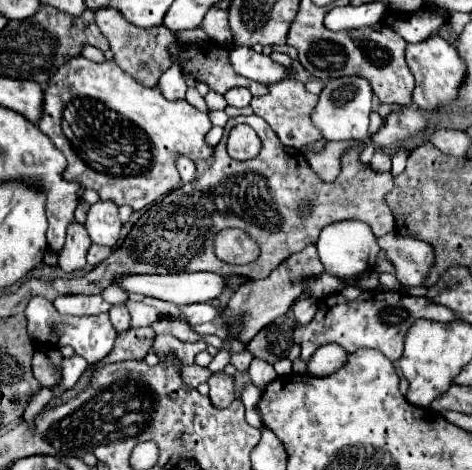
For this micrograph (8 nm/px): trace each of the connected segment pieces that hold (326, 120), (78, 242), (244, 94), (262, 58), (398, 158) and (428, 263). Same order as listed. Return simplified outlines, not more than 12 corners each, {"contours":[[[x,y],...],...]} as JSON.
{"contours":[[[332,79],[312,123],[326,141],[366,141],[372,89]],[[72,221],[58,265],[64,271],[82,269],[90,237],[82,223]],[[234,87],[224,97],[232,107],[248,107],[252,95]],[[246,45],[228,59],[238,75],[264,85],[288,77],[286,67]],[[404,151],[392,155],[392,175],[404,171],[408,153]],[[393,231],[378,238],[404,287],[424,285],[436,261],[430,243]]]}

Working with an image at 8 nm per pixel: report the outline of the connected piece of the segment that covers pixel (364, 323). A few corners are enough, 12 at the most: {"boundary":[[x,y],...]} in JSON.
{"boundary":[[398,291],[320,299],[292,331],[300,359],[326,343],[402,357],[416,319],[450,323],[454,311]]}

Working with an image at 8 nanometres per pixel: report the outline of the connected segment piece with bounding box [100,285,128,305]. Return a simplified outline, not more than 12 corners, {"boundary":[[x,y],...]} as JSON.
{"boundary":[[106,287],[100,293],[108,303],[120,303],[128,295],[116,287]]}

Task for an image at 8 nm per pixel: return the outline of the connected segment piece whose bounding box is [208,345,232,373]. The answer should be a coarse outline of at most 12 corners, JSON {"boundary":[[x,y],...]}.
{"boundary":[[226,345],[216,353],[212,363],[210,371],[222,371],[230,363],[232,353]]}

